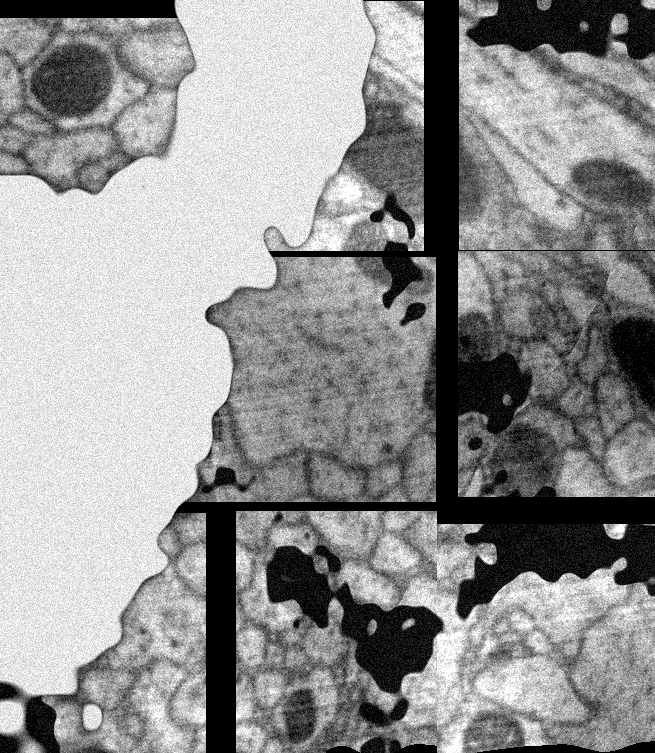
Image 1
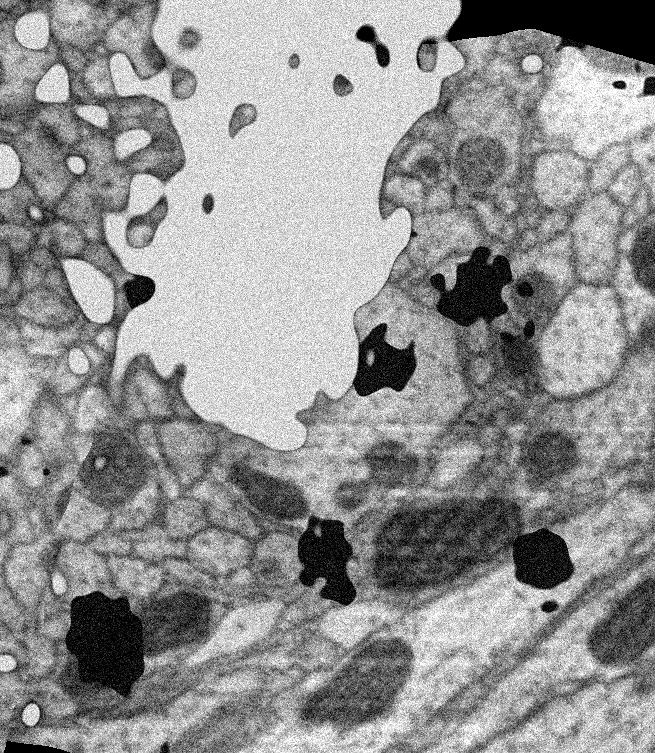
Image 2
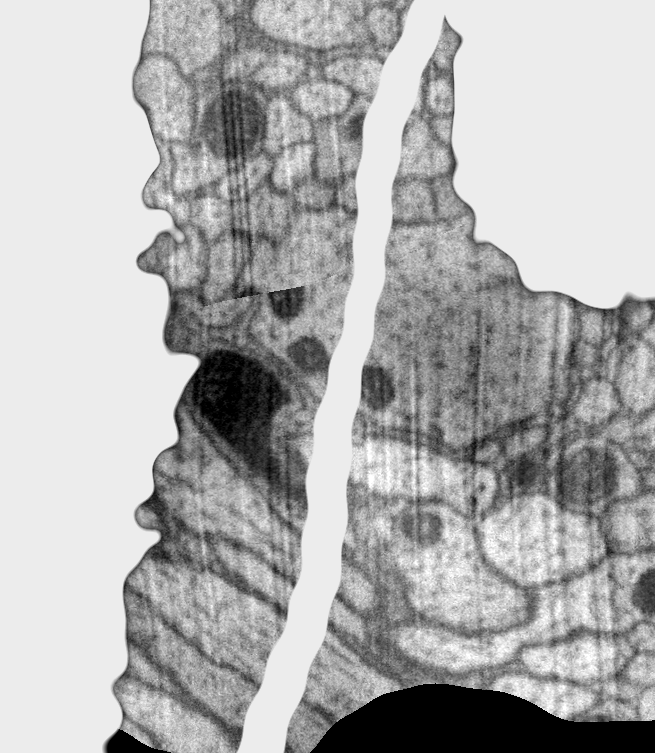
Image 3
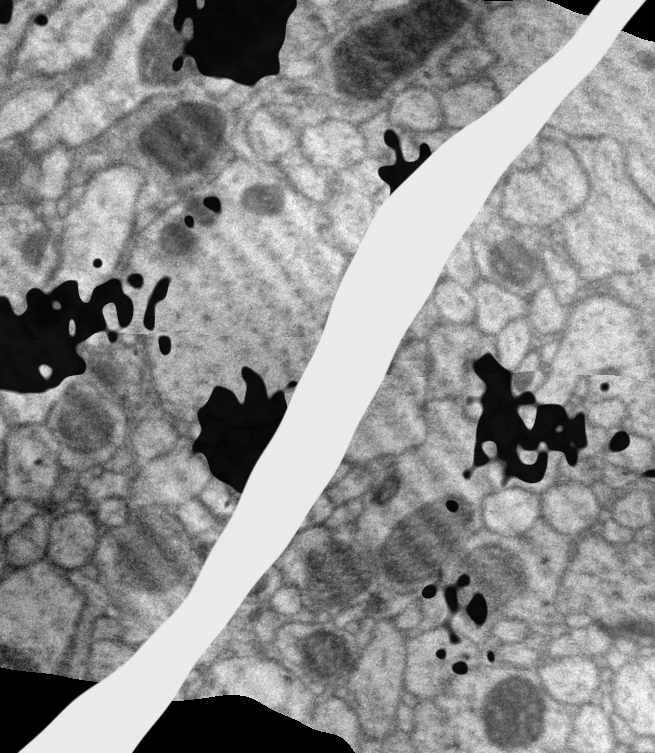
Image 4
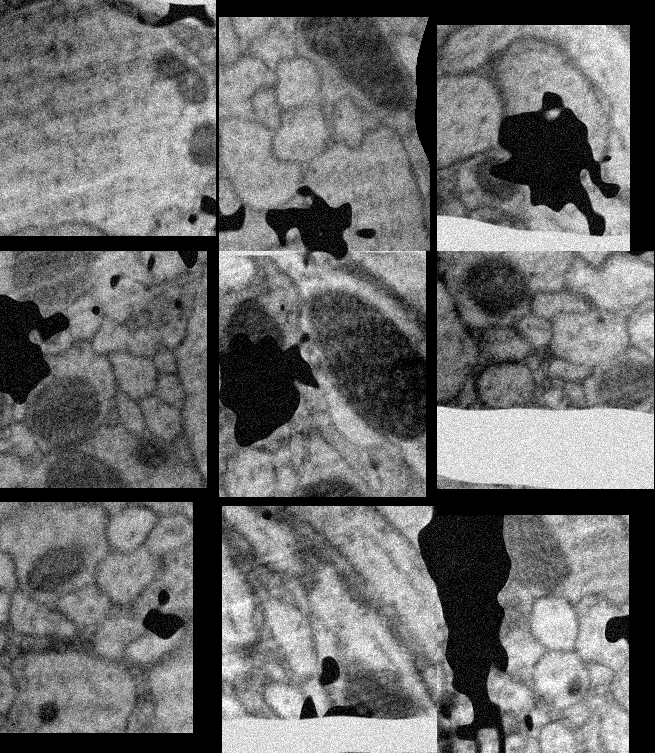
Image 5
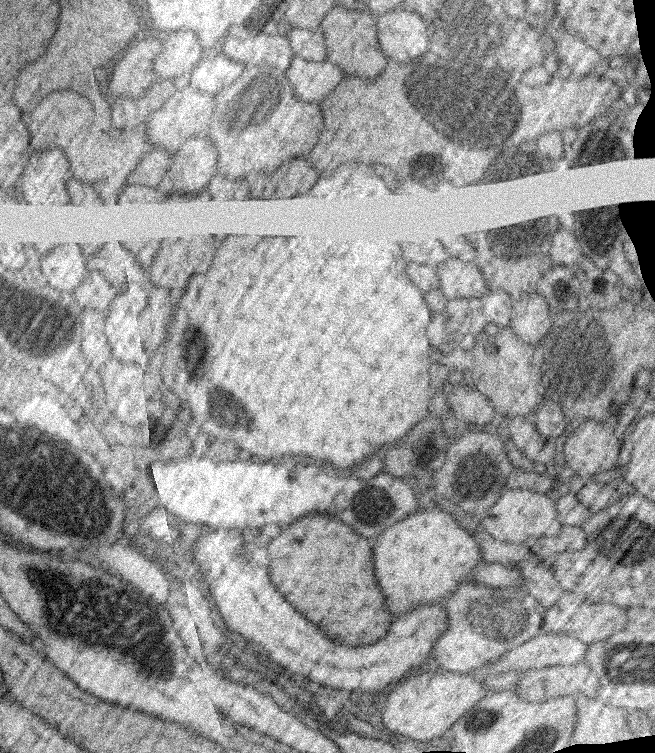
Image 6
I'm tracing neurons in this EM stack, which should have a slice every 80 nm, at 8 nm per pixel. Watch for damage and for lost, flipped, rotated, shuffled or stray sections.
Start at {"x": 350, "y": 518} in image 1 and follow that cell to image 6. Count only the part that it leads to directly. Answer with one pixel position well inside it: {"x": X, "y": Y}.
{"x": 257, "y": 124}

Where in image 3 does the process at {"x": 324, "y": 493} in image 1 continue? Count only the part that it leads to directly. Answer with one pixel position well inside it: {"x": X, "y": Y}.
{"x": 409, "y": 202}

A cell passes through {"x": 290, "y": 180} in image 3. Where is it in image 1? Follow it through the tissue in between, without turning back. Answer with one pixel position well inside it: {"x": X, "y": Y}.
{"x": 399, "y": 516}

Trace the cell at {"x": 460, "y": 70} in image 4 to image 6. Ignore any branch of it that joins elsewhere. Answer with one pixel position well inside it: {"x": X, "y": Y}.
{"x": 8, "y": 247}

